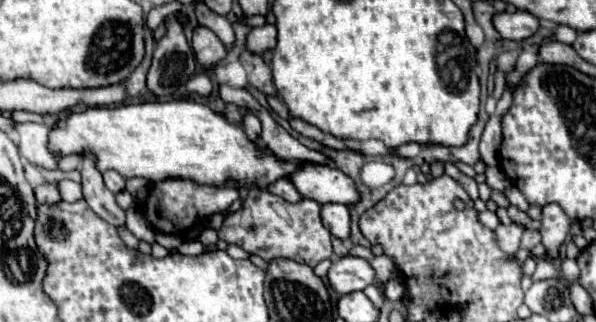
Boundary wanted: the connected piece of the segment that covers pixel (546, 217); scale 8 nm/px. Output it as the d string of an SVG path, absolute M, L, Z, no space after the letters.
M548 203L542 207L540 233L542 233L542 243L544 243L550 259L558 257L560 245L570 235L570 227L572 227L572 219L562 211L562 207L558 203Z

